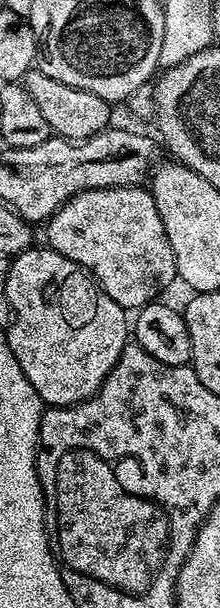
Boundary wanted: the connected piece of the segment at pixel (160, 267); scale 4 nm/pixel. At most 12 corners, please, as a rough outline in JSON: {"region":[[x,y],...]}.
{"region":[[147,188],[76,193],[51,249],[126,311],[177,280]]}

